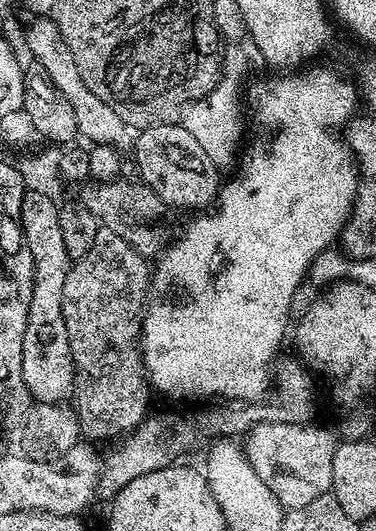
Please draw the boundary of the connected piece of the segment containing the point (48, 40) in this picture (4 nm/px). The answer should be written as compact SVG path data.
M48 17L35 18L26 31L26 47L30 51L32 58L47 74L48 78L58 87L60 93L74 110L77 132L96 143L111 145L117 151L124 149L131 150L138 139L141 126L127 123L126 119L120 116L98 95L86 88L82 77L75 66L74 57L70 54L70 49L62 39L61 33L56 27L56 22Z

